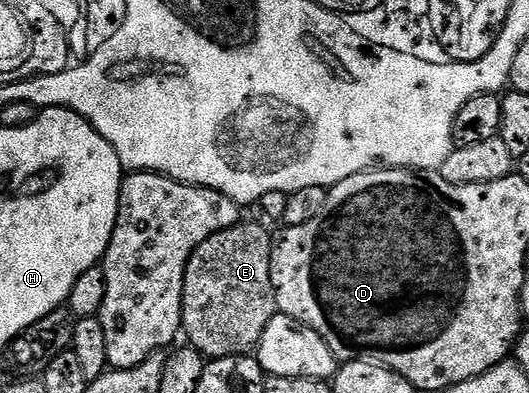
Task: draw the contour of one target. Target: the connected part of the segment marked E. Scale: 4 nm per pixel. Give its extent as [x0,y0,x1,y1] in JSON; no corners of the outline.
[182,220,279,359]

